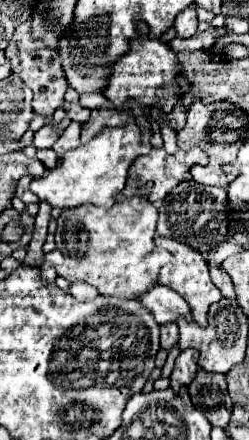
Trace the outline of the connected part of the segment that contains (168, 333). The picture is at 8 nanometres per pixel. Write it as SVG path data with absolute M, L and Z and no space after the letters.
M169 322L169 324L161 324L161 346L165 350L169 350L179 338L179 328L175 322Z

